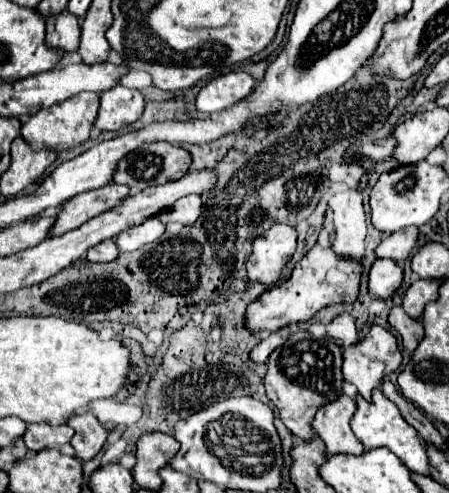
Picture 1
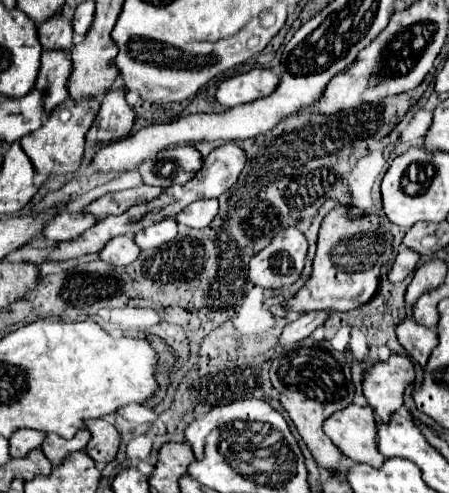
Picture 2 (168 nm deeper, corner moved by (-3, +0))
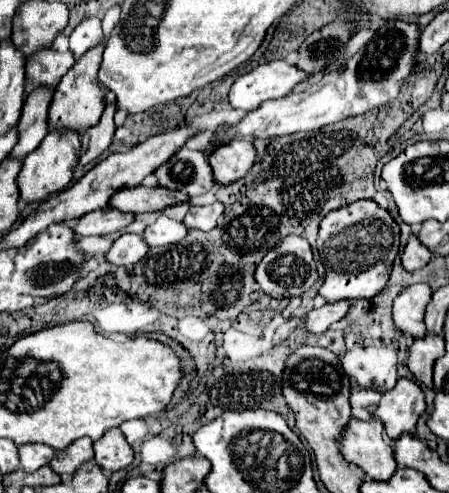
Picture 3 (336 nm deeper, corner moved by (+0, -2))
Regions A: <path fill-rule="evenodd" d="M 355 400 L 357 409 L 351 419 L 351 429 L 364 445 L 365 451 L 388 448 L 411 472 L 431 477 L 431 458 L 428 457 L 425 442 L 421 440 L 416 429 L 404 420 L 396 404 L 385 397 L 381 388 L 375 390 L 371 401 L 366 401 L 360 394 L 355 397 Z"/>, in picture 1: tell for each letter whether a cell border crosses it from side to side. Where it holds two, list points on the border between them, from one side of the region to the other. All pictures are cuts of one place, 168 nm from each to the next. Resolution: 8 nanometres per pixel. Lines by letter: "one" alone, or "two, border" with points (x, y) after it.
A: one

